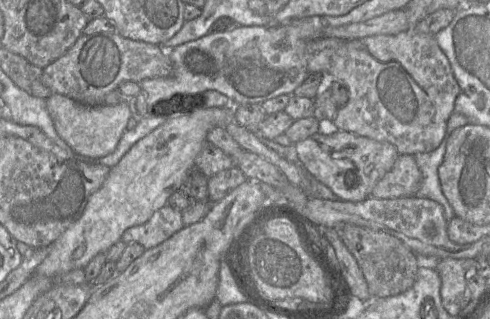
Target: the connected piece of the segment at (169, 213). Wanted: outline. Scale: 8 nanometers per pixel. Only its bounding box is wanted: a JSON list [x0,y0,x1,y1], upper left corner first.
[120,205,183,250]

